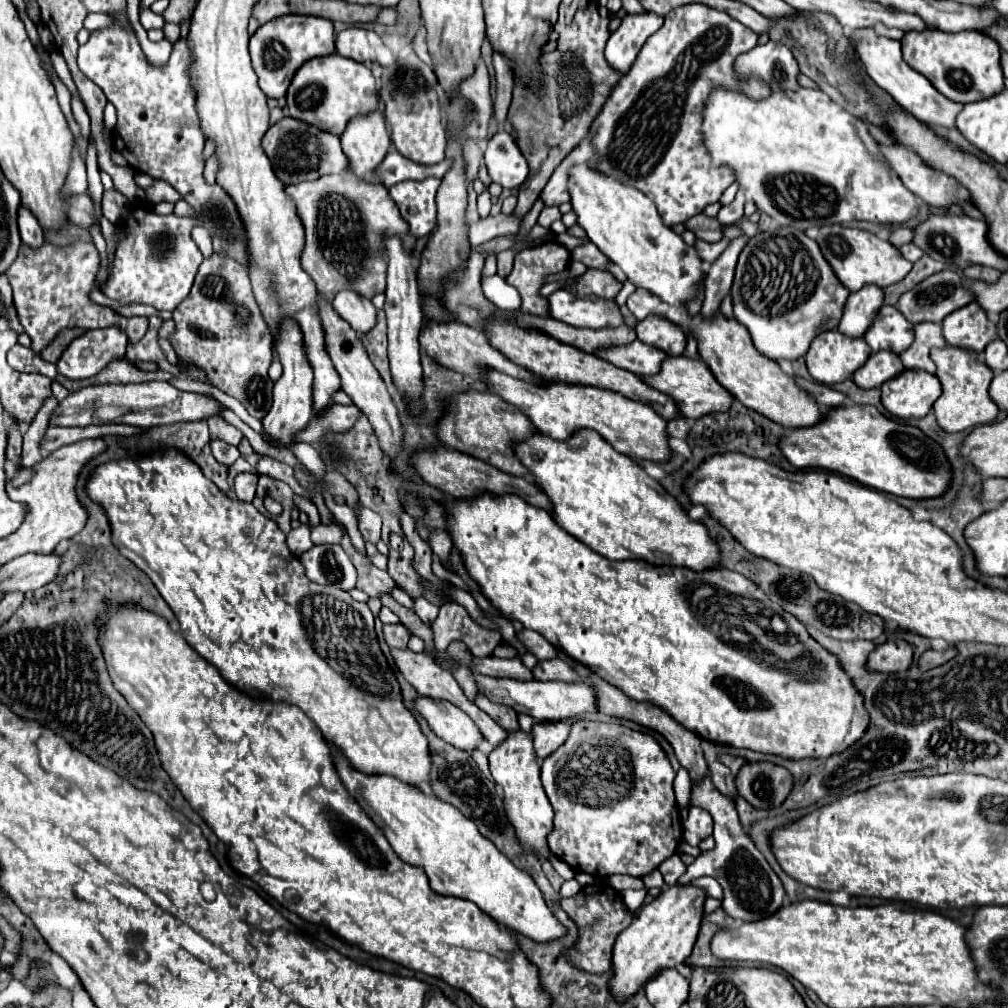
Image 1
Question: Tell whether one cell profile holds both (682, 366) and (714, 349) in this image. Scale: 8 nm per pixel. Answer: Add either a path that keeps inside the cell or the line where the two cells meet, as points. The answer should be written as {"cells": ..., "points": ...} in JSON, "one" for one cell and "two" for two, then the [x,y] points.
{"cells":"two","points":[[700,359],[705,361],[705,364],[711,369],[713,376],[719,381],[719,384],[722,384],[734,396],[734,399]]}

